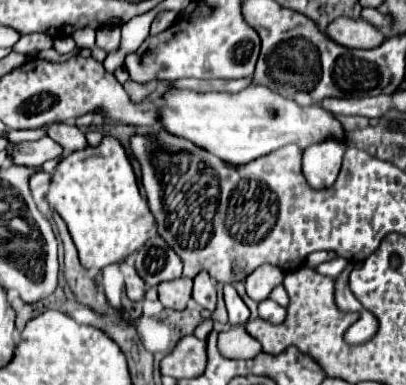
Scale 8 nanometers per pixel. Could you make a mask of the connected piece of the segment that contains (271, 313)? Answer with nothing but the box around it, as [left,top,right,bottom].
[259,300,287,324]

